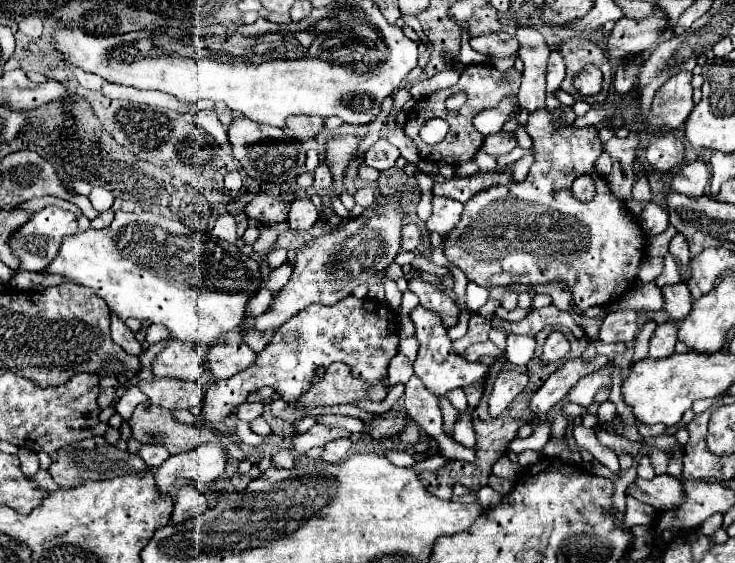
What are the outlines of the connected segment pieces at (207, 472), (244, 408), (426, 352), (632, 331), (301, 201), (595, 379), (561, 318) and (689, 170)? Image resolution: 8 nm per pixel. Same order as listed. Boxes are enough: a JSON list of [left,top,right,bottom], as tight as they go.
[[157,444,225,494],[237,402,263,422],[411,304,489,396],[599,310,637,344],[287,198,319,232],[569,367,612,407],[493,306,585,338],[673,160,709,196]]

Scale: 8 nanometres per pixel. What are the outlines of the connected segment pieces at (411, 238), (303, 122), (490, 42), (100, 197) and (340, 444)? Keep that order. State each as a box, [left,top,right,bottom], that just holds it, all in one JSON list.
[[401,224,421,252],[285,116,323,142],[471,34,519,56],[89,186,113,212],[323,438,353,462]]

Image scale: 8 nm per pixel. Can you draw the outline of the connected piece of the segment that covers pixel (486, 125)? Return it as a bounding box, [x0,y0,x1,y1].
[473,98,517,134]

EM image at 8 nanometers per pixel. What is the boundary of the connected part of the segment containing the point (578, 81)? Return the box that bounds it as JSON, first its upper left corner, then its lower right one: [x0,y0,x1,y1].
[575,66,603,96]

